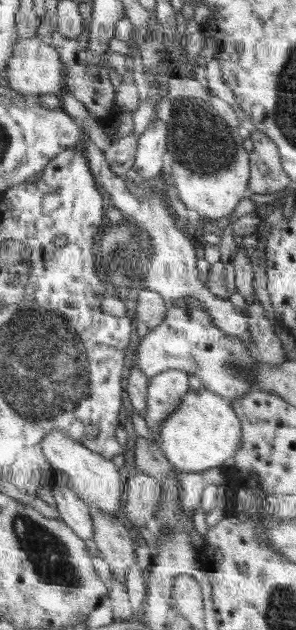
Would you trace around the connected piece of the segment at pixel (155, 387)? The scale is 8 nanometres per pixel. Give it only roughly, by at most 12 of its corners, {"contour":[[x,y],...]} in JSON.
{"contour":[[169,369],[150,379],[145,421],[157,447],[159,426],[176,411],[187,373]]}

